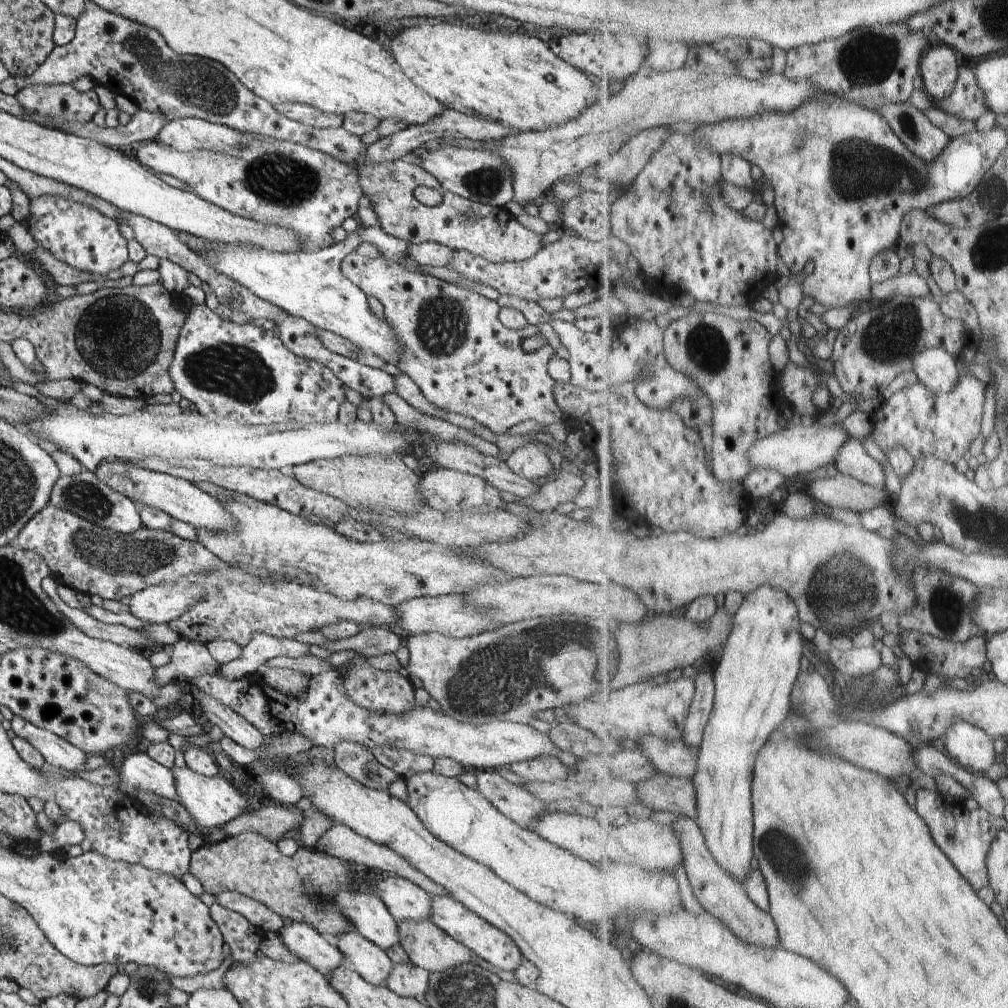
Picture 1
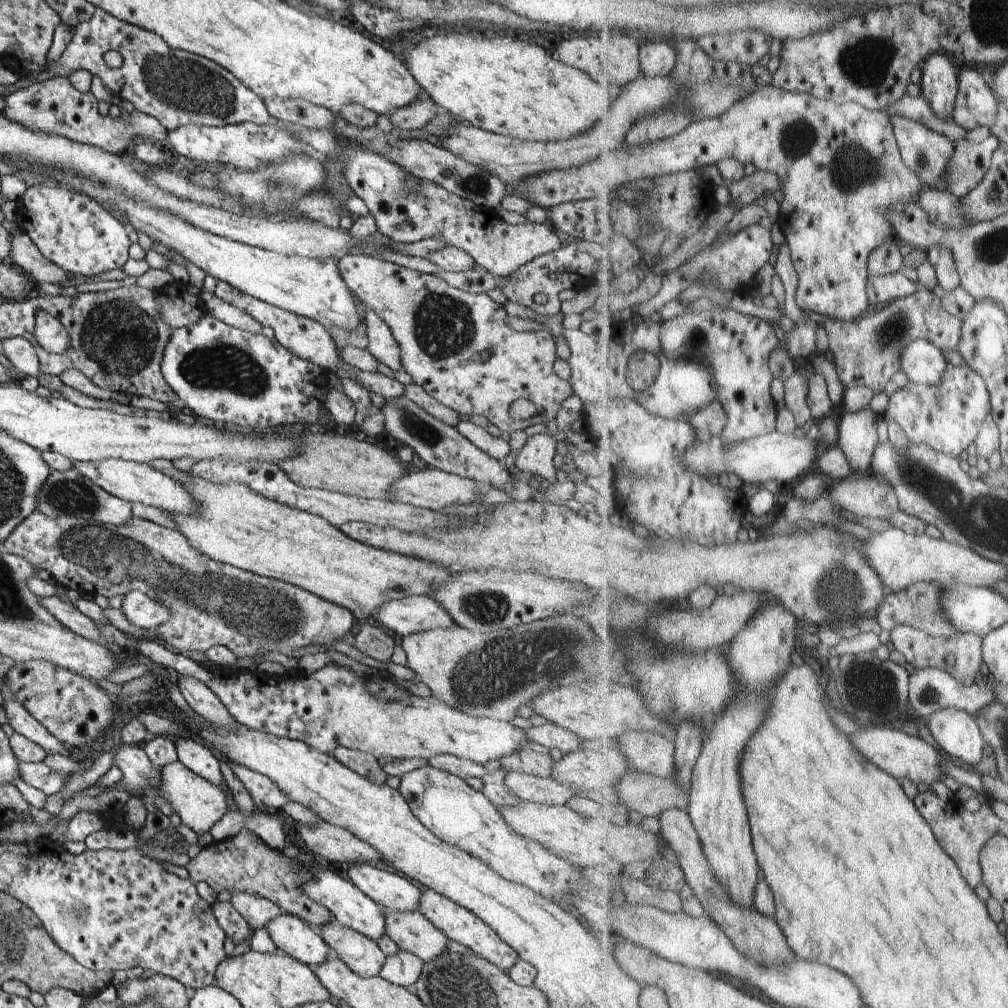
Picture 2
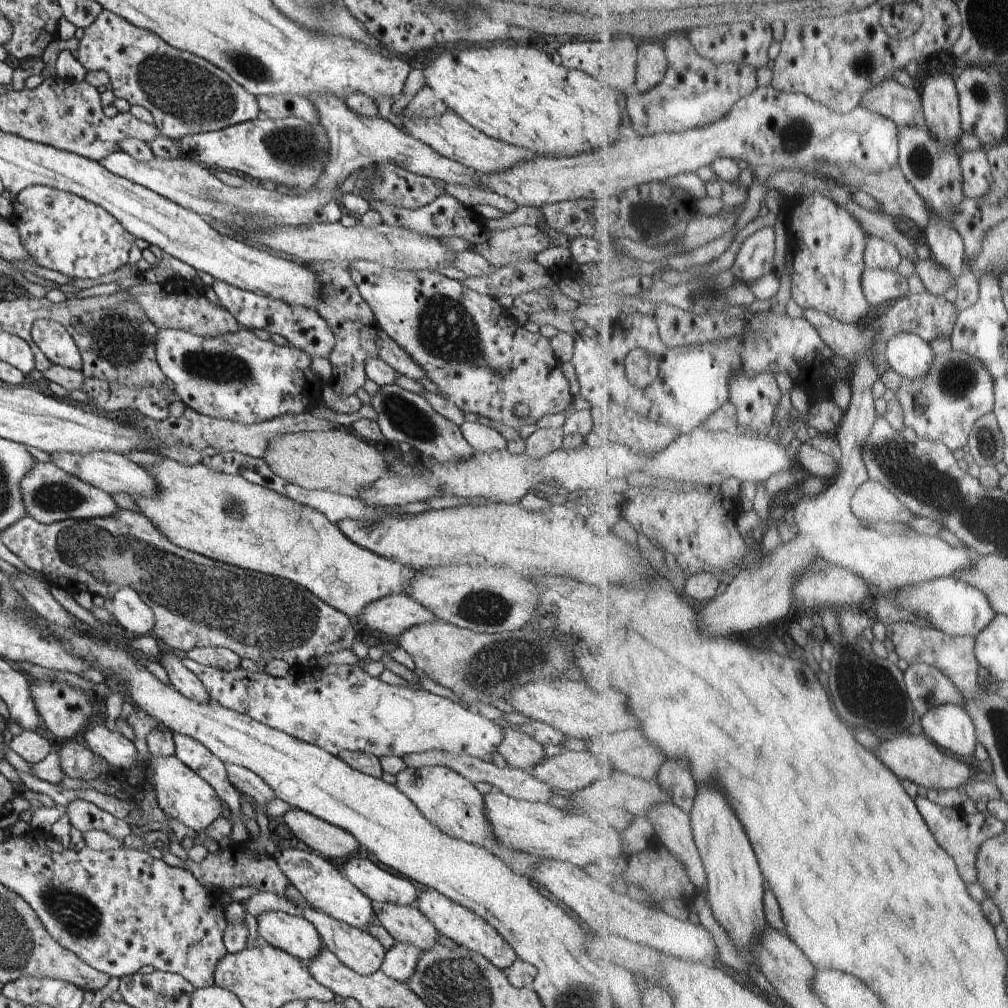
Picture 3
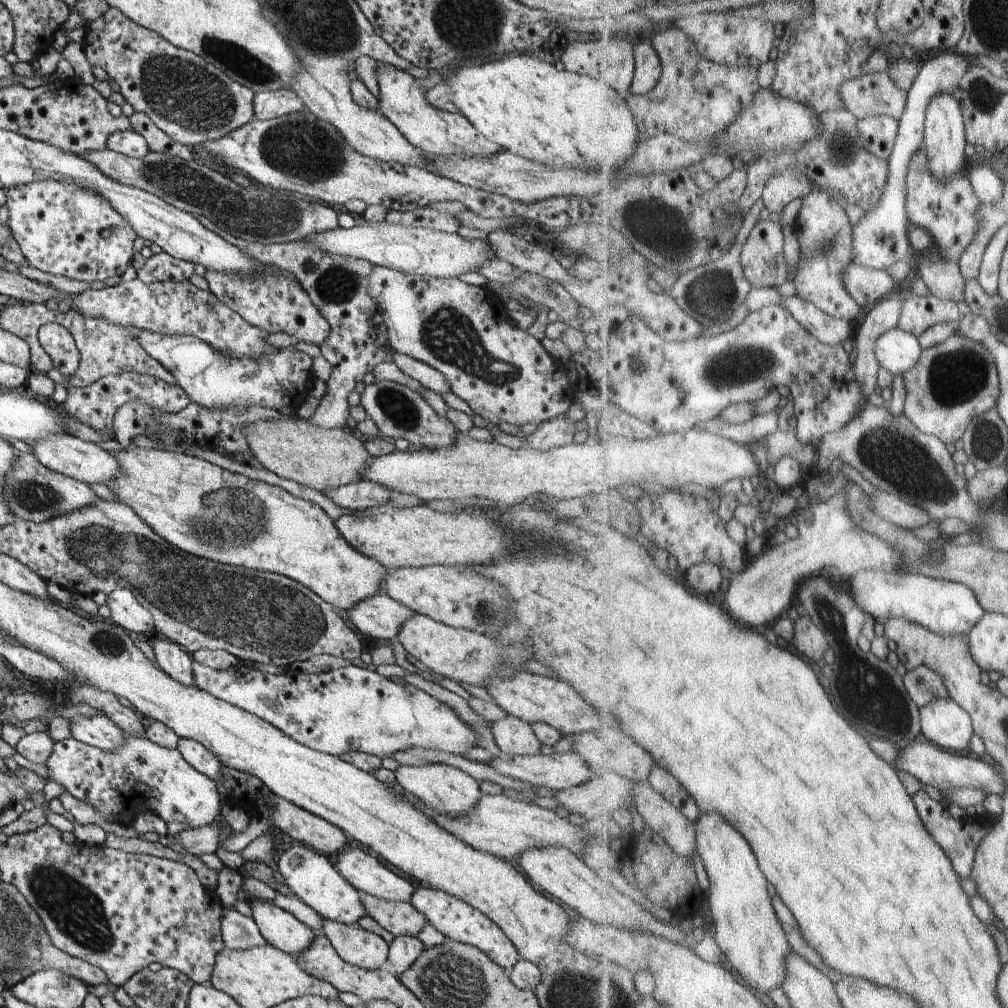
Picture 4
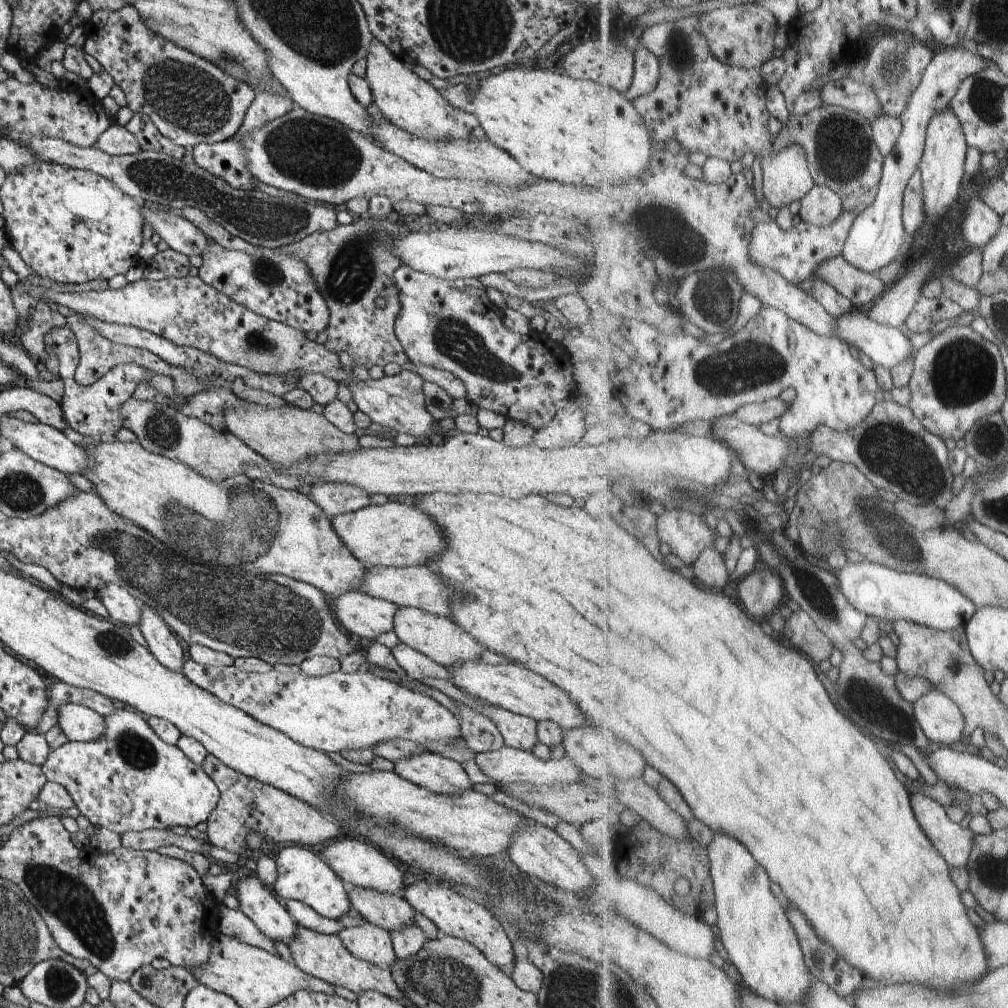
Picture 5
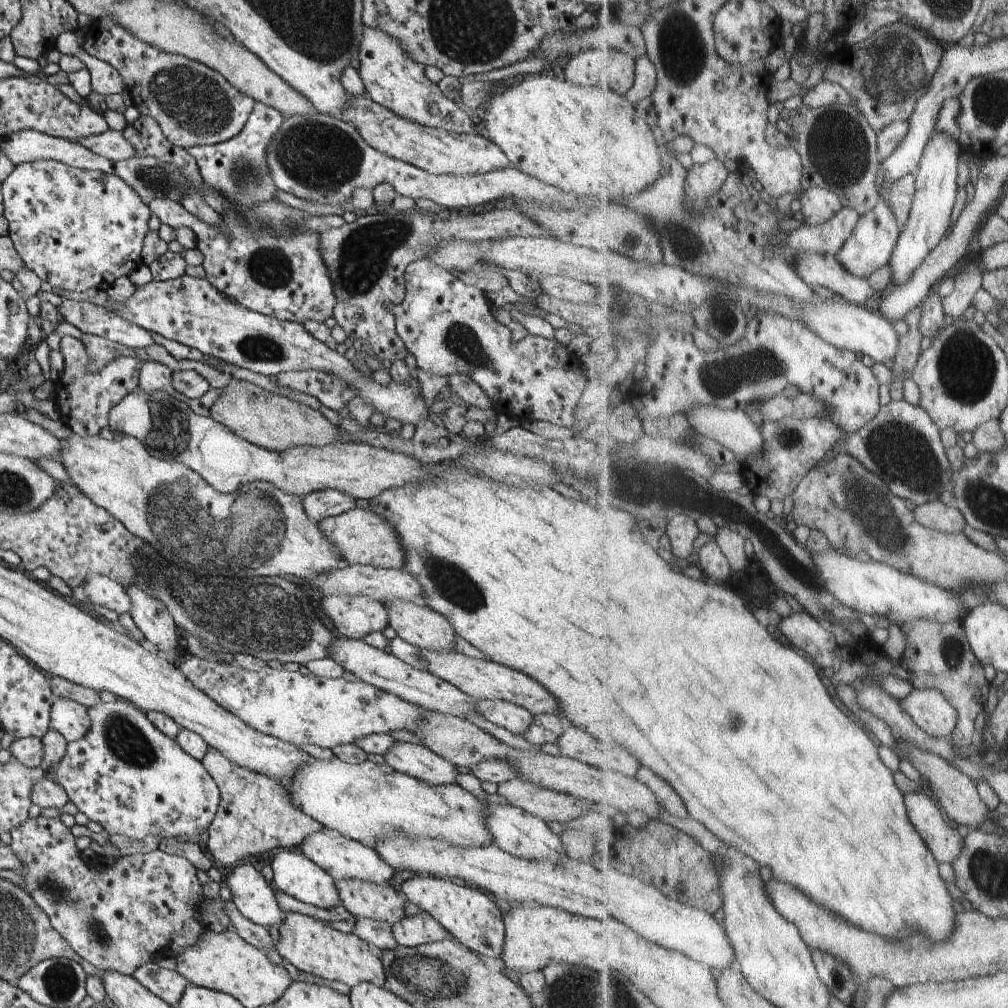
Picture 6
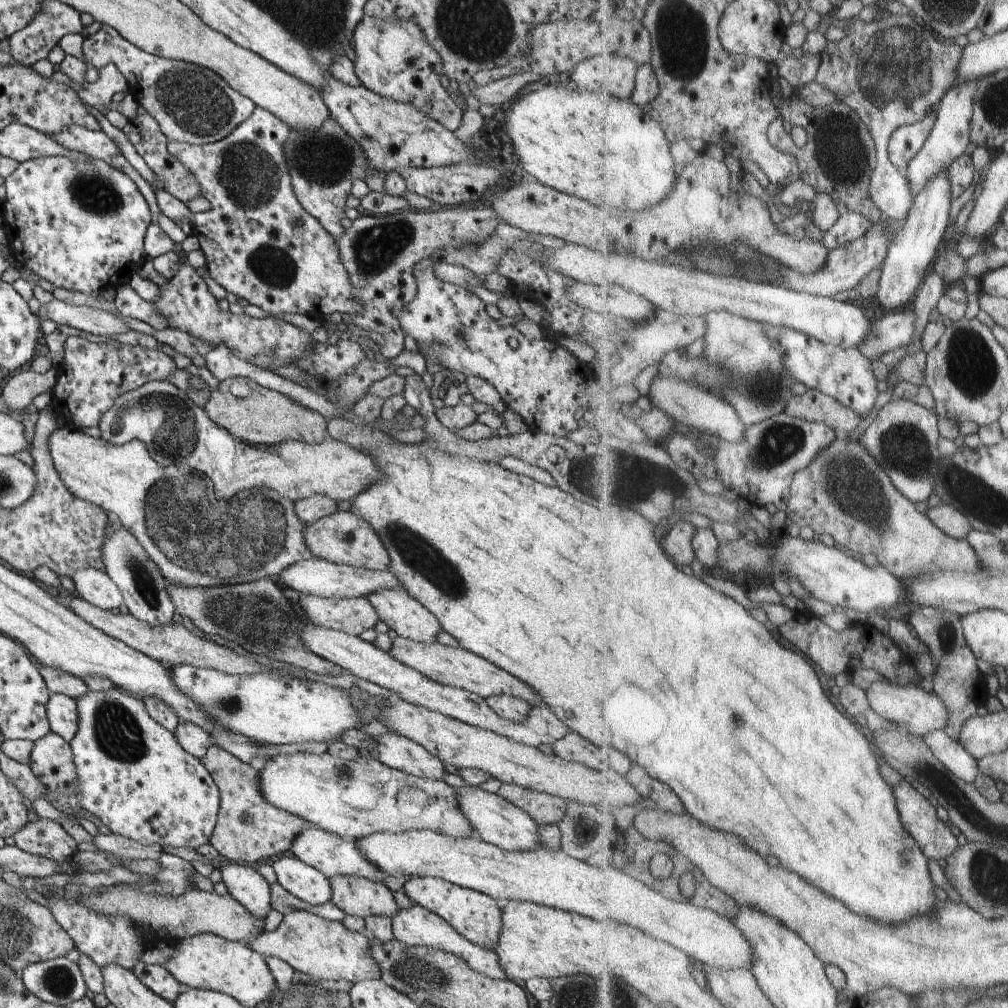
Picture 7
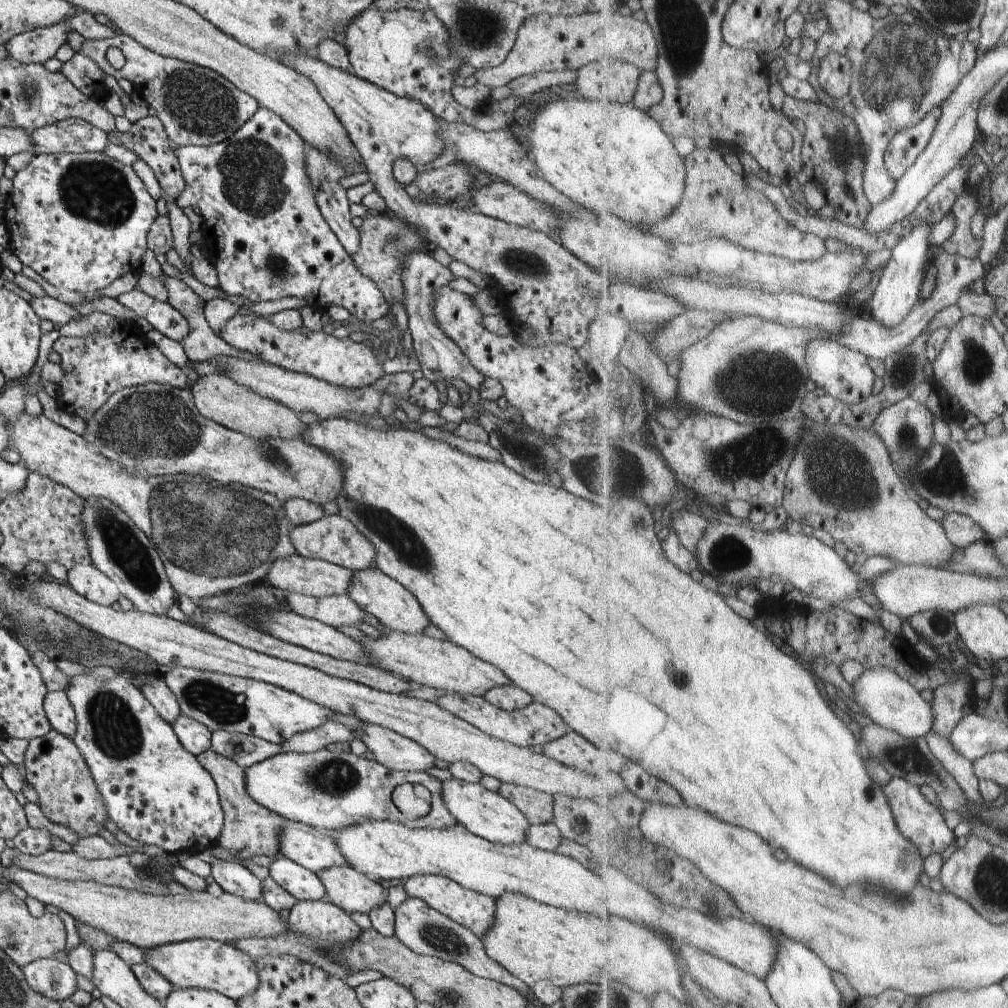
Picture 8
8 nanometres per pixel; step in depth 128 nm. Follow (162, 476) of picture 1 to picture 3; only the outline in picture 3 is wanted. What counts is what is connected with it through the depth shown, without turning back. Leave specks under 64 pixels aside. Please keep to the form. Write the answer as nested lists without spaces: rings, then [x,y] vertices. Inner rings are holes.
[[[94,450],[94,452],[52,452],[49,454],[50,463],[58,466],[62,472],[70,476],[78,477],[80,480],[93,484],[96,488],[101,488],[108,494],[131,494],[131,496],[154,496],[158,490],[156,480],[146,472],[143,466],[140,466],[132,460],[128,460],[124,455],[116,454],[112,450]]]

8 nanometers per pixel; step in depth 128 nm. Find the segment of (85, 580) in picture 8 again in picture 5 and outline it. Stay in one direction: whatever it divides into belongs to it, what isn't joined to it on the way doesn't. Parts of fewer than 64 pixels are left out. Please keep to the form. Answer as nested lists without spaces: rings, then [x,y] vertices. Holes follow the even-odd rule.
[[[110,582],[99,591],[99,596],[108,610],[108,614],[114,620],[118,620],[122,624],[130,624],[130,626],[138,625],[142,603],[125,587]]]

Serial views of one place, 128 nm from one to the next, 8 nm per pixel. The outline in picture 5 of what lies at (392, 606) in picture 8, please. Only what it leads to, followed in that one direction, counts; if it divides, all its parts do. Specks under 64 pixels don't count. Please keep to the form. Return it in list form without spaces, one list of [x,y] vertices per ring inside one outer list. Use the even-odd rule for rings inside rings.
[[[398,606],[394,615],[393,630],[406,646],[422,652],[424,656],[428,656],[430,660],[434,660],[436,664],[447,669],[448,666],[454,666],[460,662],[480,661],[480,656],[485,650],[482,644],[478,644],[470,634],[466,634],[462,628],[458,628],[458,625],[446,616],[436,616],[436,614],[424,612],[420,608]]]

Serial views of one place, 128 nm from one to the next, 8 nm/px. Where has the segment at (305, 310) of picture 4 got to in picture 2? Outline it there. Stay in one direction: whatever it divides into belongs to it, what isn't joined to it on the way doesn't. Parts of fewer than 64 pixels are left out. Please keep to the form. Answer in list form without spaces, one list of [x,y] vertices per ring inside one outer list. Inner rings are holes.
[[[224,281],[217,282],[214,294],[218,296],[220,300],[228,304],[233,304],[234,308],[240,308],[242,312],[250,314],[250,316],[263,327],[270,326],[270,328],[274,330],[277,341],[282,344],[284,348],[289,349],[294,356],[303,358],[304,360],[310,360],[311,363],[316,363],[327,372],[332,371],[336,373],[336,370],[342,368],[343,360],[339,356],[335,340],[328,332],[328,329],[322,326],[318,320],[310,320],[310,318],[306,318],[306,316],[300,316],[294,314],[294,312],[282,310],[282,308],[268,304],[255,296],[240,292]]]

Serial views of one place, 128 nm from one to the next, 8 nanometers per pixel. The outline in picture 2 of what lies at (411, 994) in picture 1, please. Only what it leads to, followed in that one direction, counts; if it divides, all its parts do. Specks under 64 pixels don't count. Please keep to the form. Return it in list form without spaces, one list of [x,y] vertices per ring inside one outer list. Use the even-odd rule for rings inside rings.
[[[399,951],[396,956],[388,956],[380,970],[380,976],[392,984],[408,988],[422,972],[423,961],[410,952]]]

